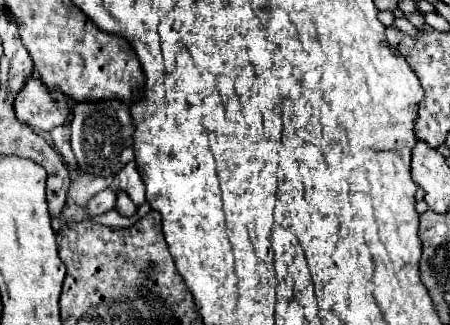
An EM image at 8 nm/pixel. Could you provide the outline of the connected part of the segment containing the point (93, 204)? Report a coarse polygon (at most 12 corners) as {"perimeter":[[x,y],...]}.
{"perimeter":[[114,185],[88,201],[90,215],[114,209],[118,189]]}

